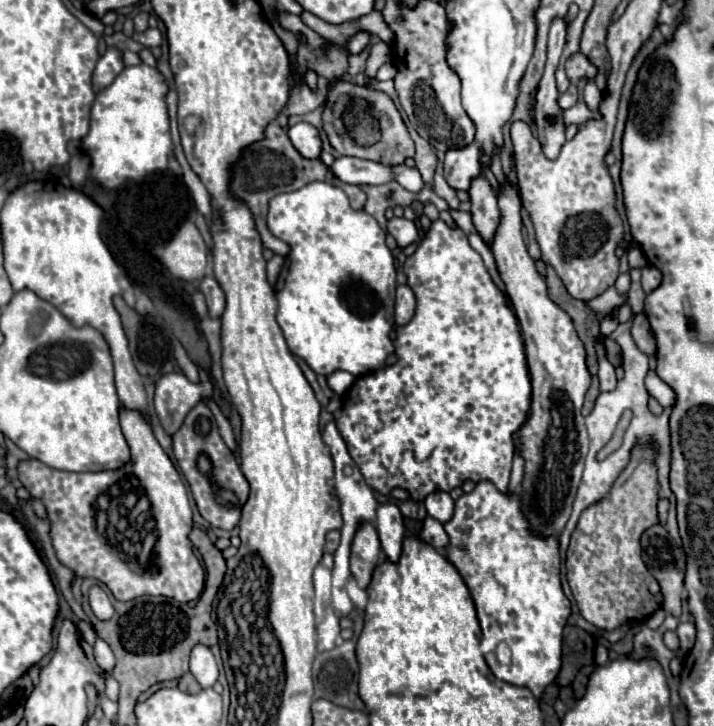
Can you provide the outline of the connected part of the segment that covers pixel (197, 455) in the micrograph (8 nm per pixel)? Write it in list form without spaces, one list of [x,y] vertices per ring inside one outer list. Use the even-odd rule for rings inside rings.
[[[200,402],[188,412],[182,428],[174,434],[172,444],[176,462],[190,484],[200,516],[208,520],[214,528],[232,530],[240,520],[240,510],[250,490],[232,450],[222,442],[214,416],[206,404]]]

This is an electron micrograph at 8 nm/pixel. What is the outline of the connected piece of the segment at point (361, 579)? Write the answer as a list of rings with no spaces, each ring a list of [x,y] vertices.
[[[360,522],[350,552],[350,570],[360,588],[366,588],[372,570],[380,562],[380,540],[372,522]]]

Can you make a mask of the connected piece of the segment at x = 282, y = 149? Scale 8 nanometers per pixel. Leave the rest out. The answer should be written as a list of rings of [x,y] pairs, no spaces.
[[[270,122],[264,130],[264,138],[246,146],[242,152],[240,152],[240,158],[236,160],[236,164],[232,166],[232,178],[230,178],[230,196],[234,200],[240,200],[244,202],[252,216],[254,216],[254,222],[256,222],[256,230],[262,238],[262,244],[264,248],[272,250],[274,254],[280,254],[280,256],[286,256],[288,254],[288,244],[282,242],[280,238],[272,236],[266,228],[266,212],[268,212],[268,200],[272,196],[276,196],[278,192],[292,192],[292,190],[298,190],[302,186],[306,186],[308,182],[316,182],[316,180],[326,180],[328,176],[328,182],[332,182],[334,186],[342,188],[348,198],[350,198],[350,206],[354,210],[362,210],[364,208],[364,192],[360,190],[360,186],[352,186],[352,184],[344,184],[340,182],[338,178],[334,178],[330,174],[330,170],[326,172],[328,168],[320,162],[320,160],[306,160],[302,158],[296,148],[292,146],[292,142],[288,140],[286,136],[286,130],[282,126],[278,126],[276,122]]]

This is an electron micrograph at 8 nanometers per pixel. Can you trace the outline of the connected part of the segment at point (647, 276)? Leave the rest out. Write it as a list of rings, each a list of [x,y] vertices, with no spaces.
[[[644,266],[642,268],[642,288],[646,294],[650,294],[658,284],[662,282],[662,274],[654,266]]]

